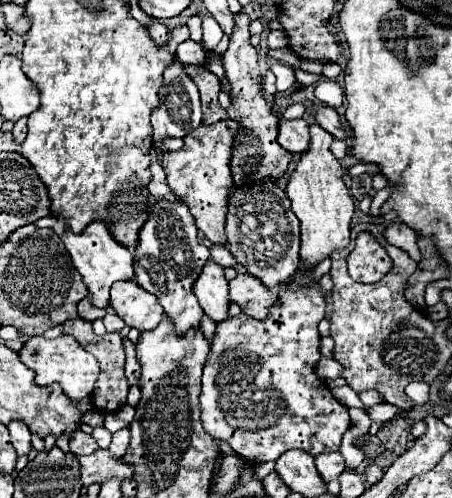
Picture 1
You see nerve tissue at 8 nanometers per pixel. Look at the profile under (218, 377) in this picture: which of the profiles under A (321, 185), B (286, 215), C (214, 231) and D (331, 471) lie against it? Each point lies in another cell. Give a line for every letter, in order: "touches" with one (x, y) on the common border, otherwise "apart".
A: touches (309, 262)
B: touches (290, 277)
C: apart
D: touches (326, 452)

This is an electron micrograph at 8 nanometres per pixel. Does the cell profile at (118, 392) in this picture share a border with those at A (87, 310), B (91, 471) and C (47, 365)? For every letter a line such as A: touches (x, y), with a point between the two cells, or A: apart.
A: touches (85, 319)
B: apart
C: touches (95, 359)

